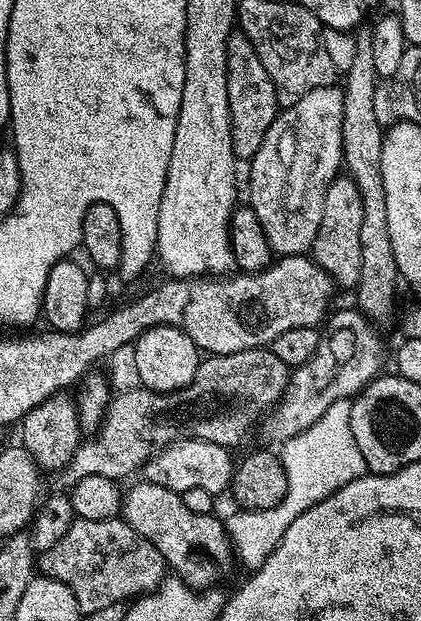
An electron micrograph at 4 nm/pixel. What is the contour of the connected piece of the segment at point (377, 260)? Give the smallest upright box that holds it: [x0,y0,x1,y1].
[341,25,400,326]

